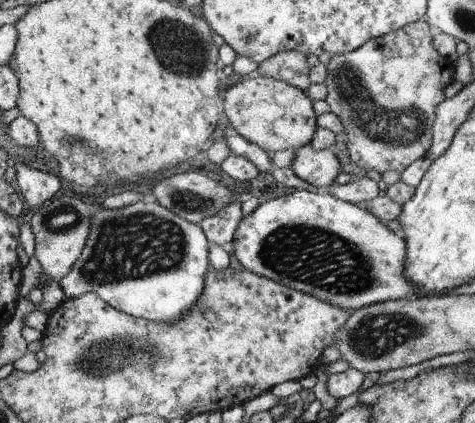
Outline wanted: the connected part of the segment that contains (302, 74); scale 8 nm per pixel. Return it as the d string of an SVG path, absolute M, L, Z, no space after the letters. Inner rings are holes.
M284 50L258 63L255 74L262 77L273 77L305 94L311 84L306 59L300 52Z

